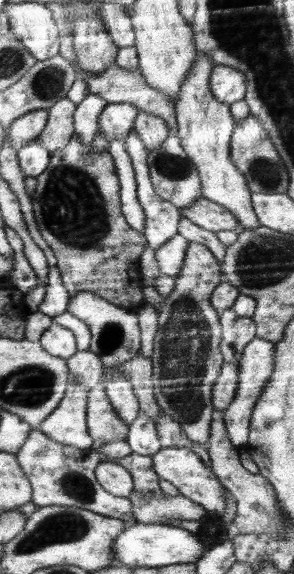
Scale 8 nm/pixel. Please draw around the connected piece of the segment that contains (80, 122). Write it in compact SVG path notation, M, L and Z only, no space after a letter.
M89 93L77 104L74 114L74 131L83 143L91 143L99 131L99 118L108 102L98 94Z

